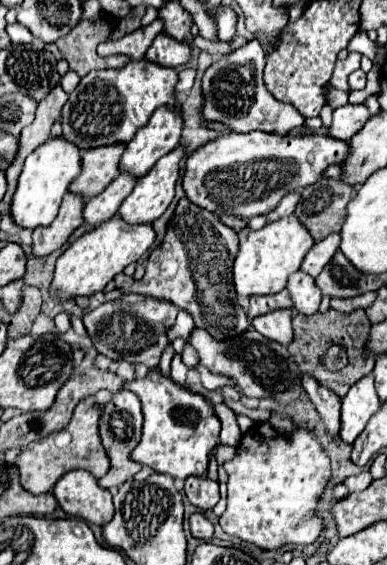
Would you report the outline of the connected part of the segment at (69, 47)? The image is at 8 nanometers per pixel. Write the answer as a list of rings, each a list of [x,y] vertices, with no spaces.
[[[81,20],[73,32],[57,40],[57,48],[69,62],[69,68],[79,74],[79,78],[87,76],[91,70],[101,70],[101,68],[123,68],[129,58],[127,56],[109,56],[101,58],[97,56],[95,48],[99,42],[105,42],[111,34],[113,26],[109,20],[103,22],[91,22],[91,20]]]

